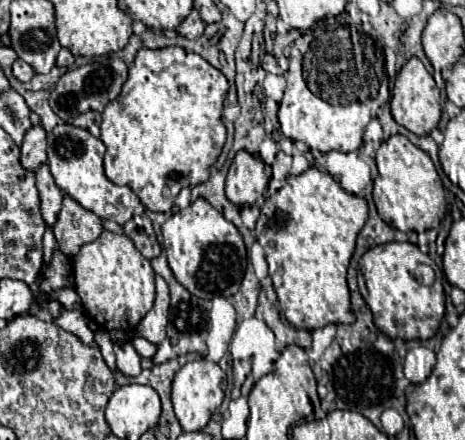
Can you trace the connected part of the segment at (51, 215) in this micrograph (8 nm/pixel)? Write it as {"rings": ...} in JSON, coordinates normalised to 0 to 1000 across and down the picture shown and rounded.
{"rings":[[[86,377],[86,386],[77,391],[77,427],[86,436],[86,477],[90,477],[90,495],[99,505],[103,518],[120,514],[125,500],[125,482],[133,473],[133,436],[120,423],[103,377]]]}

